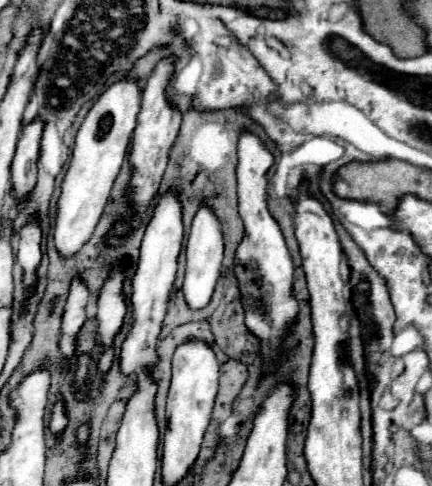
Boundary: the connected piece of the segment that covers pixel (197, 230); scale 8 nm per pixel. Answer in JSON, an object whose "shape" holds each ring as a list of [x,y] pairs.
{"shape":[[[202,205],[192,221],[192,229],[188,235],[188,245],[186,245],[186,277],[184,277],[182,291],[184,291],[184,299],[190,309],[198,311],[210,303],[218,277],[220,277],[222,251],[224,251],[224,241],[222,241],[220,223],[218,219],[214,219],[214,213],[210,211],[210,207]]]}

